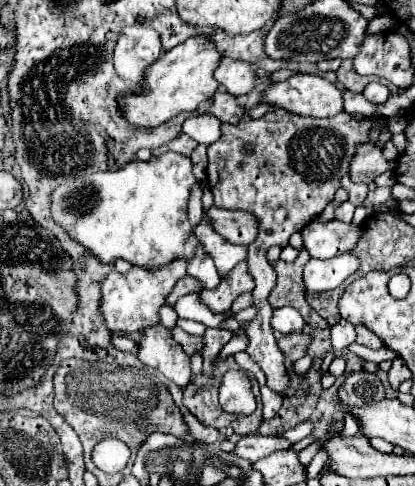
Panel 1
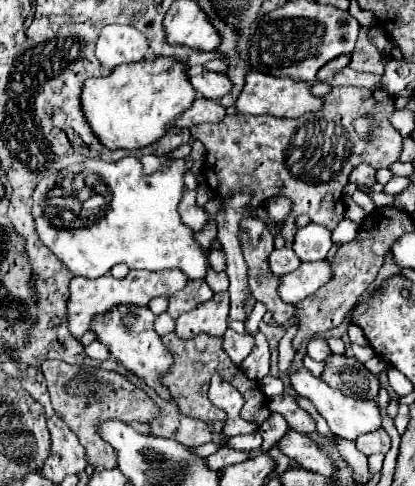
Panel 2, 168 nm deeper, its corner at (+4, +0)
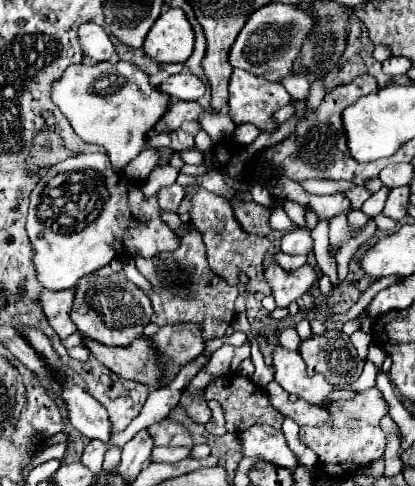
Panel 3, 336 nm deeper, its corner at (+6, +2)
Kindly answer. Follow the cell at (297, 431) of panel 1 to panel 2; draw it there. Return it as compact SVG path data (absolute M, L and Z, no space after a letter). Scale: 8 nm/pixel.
M257 432L255 435L237 435L231 437L227 441L226 445L232 447L233 449L238 449L241 451L250 451L261 447L262 436L259 432Z

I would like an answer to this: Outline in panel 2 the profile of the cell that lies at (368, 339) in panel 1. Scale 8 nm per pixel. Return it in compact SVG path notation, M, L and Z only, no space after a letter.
M348 325L348 337L350 337L352 343L358 343L362 347L370 347L368 339L364 337L364 333L362 333L362 329L358 325Z

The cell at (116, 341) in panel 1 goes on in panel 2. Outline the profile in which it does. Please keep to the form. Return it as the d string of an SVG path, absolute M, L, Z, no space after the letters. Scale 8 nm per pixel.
M94 341L92 345L86 347L86 355L92 359L110 359L108 349L102 345L102 341Z

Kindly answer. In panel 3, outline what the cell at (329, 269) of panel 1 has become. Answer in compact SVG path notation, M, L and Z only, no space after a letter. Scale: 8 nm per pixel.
M278 265L266 269L266 281L272 287L272 297L278 307L288 307L300 299L316 281L316 271L310 265L302 265L294 271L286 271Z

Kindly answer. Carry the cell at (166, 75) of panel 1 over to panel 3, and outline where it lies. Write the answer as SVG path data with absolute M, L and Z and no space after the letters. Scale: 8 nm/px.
M128 61L70 65L62 77L52 83L52 101L68 117L78 137L106 149L114 171L124 171L124 167L140 155L146 145L146 133L170 105L170 97L150 85L148 75Z

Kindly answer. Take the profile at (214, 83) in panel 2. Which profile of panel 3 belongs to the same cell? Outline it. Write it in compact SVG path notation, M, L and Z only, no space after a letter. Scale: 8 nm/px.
M182 71L178 75L168 77L168 81L160 83L158 89L162 93L166 93L170 99L178 99L178 101L196 101L204 95L206 85L194 77L190 71Z

